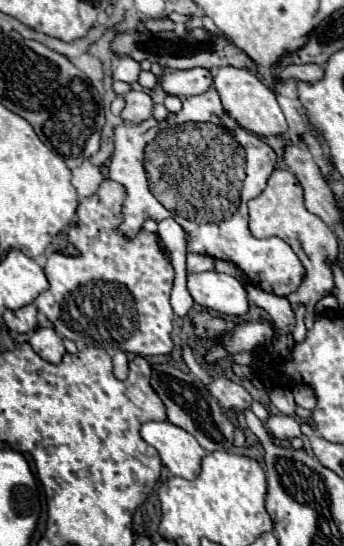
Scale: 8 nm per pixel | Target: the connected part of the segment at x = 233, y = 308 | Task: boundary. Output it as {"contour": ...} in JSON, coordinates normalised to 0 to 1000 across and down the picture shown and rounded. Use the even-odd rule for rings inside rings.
{"contour":[[[619,495],[584,502],[549,502],[544,527],[561,549],[608,568],[666,579],[712,575],[712,557],[718,557],[712,527],[666,502]]]}

